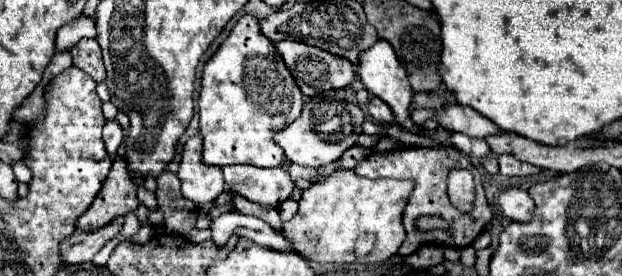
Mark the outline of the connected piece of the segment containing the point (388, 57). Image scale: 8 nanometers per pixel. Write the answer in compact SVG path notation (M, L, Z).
M378 39L378 43L374 43L370 49L362 51L360 57L358 57L358 63L356 63L356 71L364 83L364 87L368 89L368 93L380 97L382 101L386 101L394 115L396 115L396 121L404 127L404 129L410 129L410 131L416 131L418 125L412 123L410 119L410 99L412 99L412 87L410 87L410 81L406 77L406 71L404 67L398 63L396 55L394 55L394 49L390 47L390 43L386 43L386 39Z

